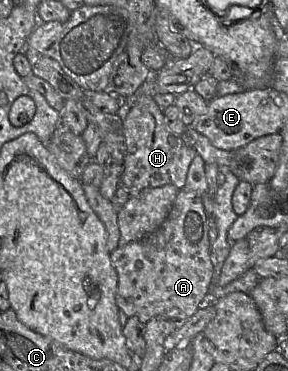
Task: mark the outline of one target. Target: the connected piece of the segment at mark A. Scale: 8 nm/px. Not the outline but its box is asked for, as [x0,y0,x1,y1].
[110,190,214,325]

